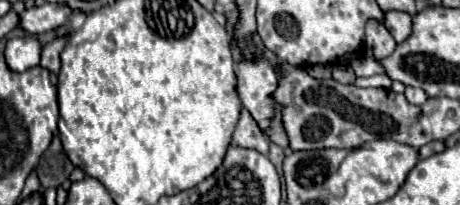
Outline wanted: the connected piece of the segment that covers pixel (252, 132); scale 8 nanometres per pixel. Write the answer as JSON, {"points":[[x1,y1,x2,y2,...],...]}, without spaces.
{"points":[[242,108,232,142,242,148,254,148,262,154,268,154,268,144,270,144,270,140,266,138,266,134,260,130,258,122,252,118,252,114,246,108]]}

